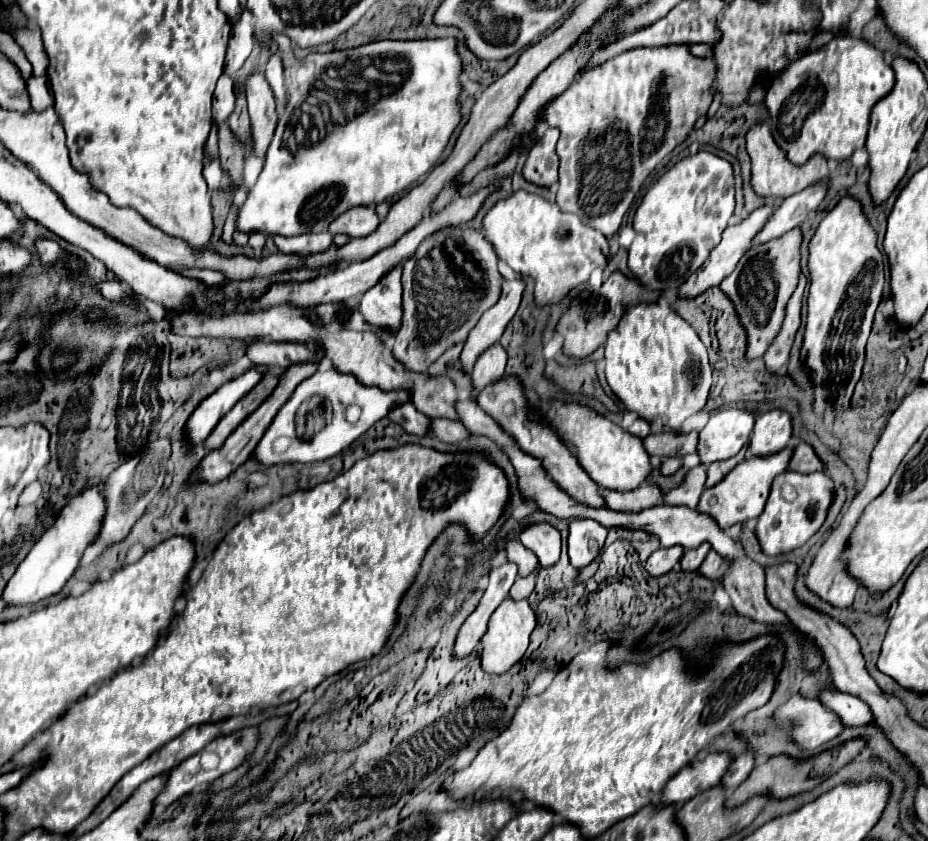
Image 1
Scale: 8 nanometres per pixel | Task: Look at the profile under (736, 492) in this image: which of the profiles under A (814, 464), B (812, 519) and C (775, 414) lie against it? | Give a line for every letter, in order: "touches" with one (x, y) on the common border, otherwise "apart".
A: touches (792, 457)
B: touches (769, 491)
C: touches (772, 453)

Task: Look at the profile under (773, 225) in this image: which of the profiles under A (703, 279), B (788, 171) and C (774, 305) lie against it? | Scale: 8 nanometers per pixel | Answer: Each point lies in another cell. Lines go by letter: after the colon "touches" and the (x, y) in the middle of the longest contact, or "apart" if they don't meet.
A: touches (764, 225)
B: touches (804, 187)
C: touches (777, 236)

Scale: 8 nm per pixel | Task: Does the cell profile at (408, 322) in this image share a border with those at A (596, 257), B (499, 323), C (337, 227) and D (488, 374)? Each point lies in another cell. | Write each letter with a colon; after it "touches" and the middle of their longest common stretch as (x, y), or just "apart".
A: touches (490, 243)
B: touches (485, 311)
C: apart
D: apart

